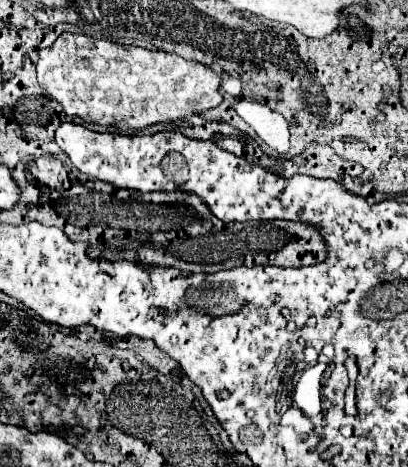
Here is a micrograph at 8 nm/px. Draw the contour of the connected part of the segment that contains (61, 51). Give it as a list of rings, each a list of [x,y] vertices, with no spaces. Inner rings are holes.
[[[63,33],[51,47],[39,51],[37,79],[39,85],[61,103],[65,115],[81,117],[103,127],[113,125],[117,129],[145,129],[155,123],[187,119],[193,113],[203,113],[223,101],[219,93],[221,75],[201,63],[193,63],[165,51],[147,51],[111,41],[93,41],[91,37],[77,33]]]

